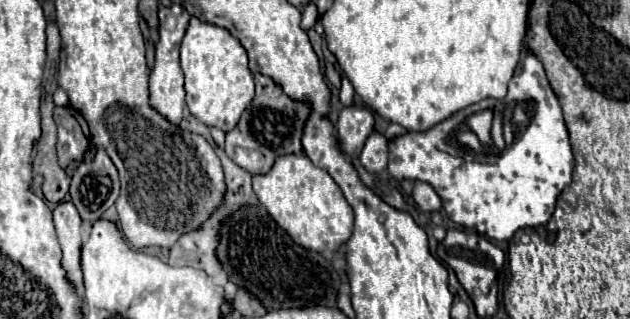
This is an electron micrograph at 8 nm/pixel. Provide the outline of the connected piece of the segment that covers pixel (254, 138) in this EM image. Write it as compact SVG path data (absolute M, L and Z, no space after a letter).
M255 75L255 97L257 101L257 129L255 129L255 101L243 111L237 127L233 131L227 131L225 137L225 153L243 169L247 169L251 175L267 173L273 165L273 161L279 155L287 153L303 153L301 147L301 135L303 125L309 117L309 105L289 99L279 85L275 85L265 75Z

